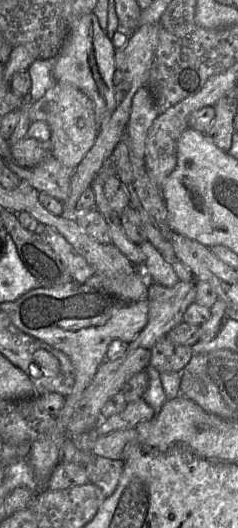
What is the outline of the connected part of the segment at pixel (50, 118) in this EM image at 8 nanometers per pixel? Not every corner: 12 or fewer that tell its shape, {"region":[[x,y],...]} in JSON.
{"region":[[55,81],[29,119],[45,121],[52,156],[73,172],[100,125],[91,98]]}

